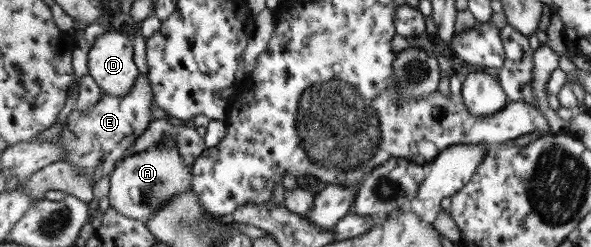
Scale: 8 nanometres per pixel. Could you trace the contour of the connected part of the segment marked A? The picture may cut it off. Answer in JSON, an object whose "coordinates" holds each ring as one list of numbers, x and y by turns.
{"coordinates":[[166,135,159,147,162,149,158,149,158,145,156,145,153,149,148,148,143,152,125,156,120,163,117,163,117,169,111,173,110,177,108,196,110,207,117,209,126,217,147,222,168,200,174,200,178,193,193,189,193,164,184,163,184,157,180,155,180,149,178,149,178,141,172,135]]}

